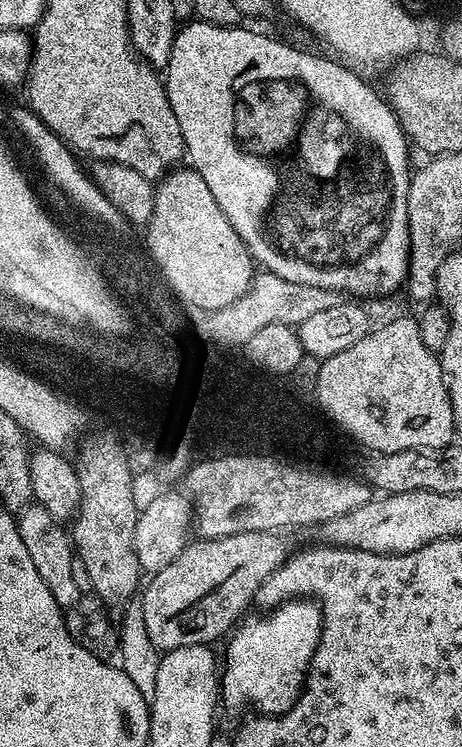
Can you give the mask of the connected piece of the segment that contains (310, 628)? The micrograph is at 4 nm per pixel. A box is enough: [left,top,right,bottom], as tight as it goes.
[222,598,322,716]

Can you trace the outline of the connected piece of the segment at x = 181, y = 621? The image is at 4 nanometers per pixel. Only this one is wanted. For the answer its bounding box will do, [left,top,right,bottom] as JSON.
[139,532,290,653]

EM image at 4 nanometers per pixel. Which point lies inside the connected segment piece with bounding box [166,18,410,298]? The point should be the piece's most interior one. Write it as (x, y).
(234, 91)

